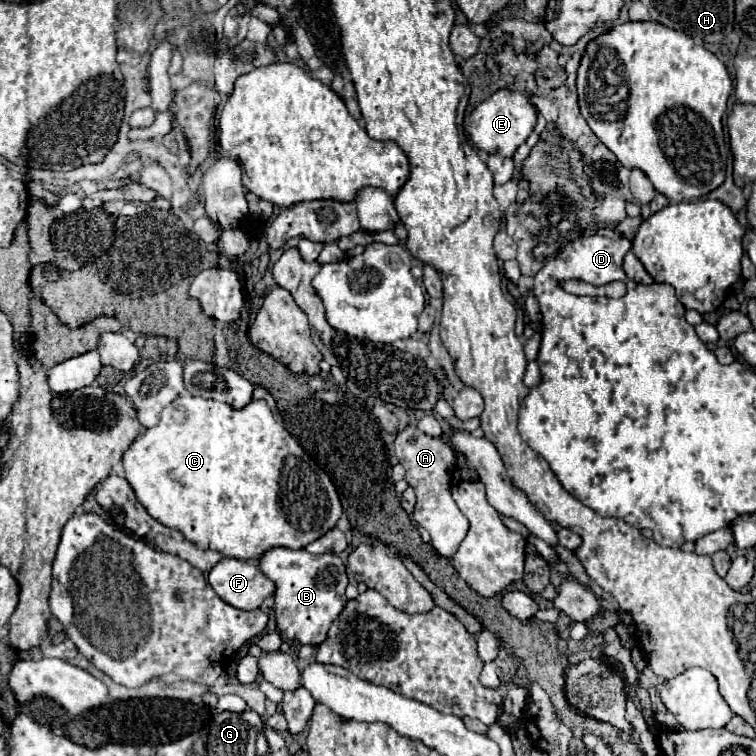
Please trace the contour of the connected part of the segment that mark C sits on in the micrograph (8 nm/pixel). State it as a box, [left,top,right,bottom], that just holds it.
[123,396,343,560]

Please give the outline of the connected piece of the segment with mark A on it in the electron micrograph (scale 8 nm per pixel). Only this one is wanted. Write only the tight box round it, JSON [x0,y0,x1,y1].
[395,426,469,558]

